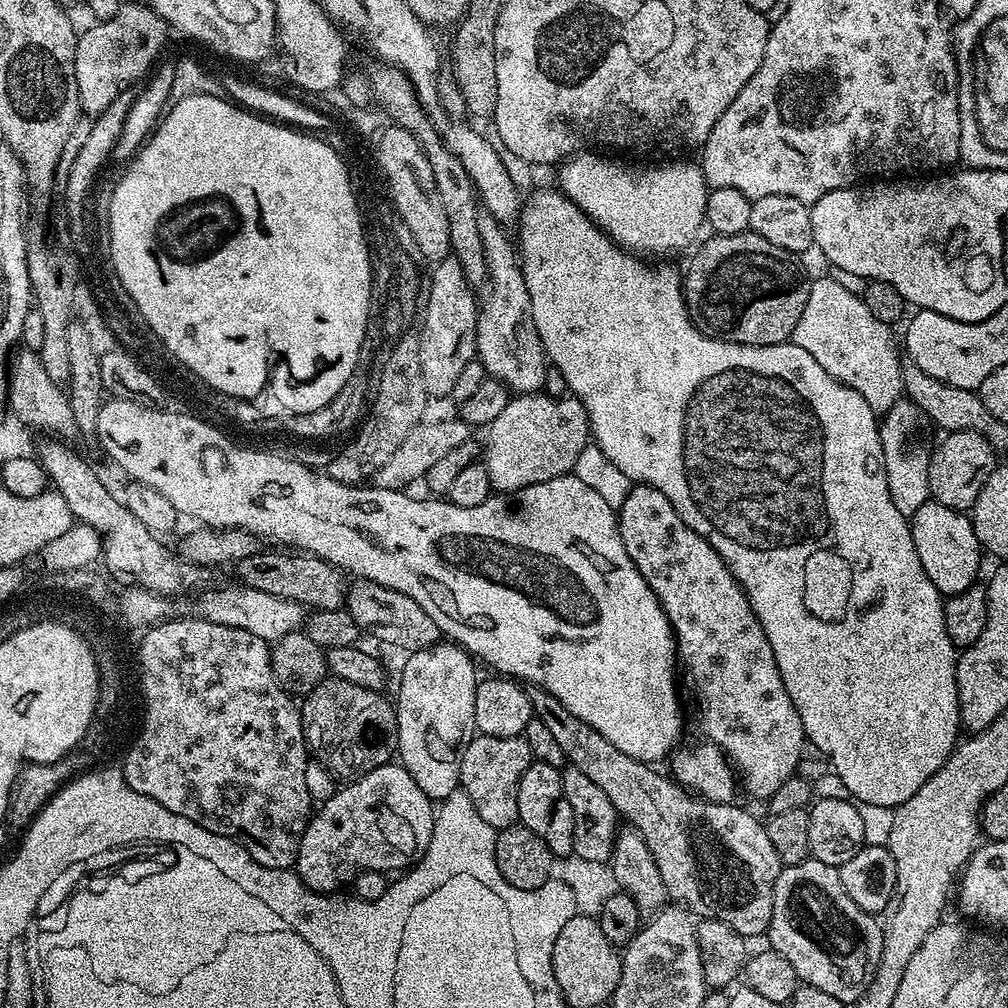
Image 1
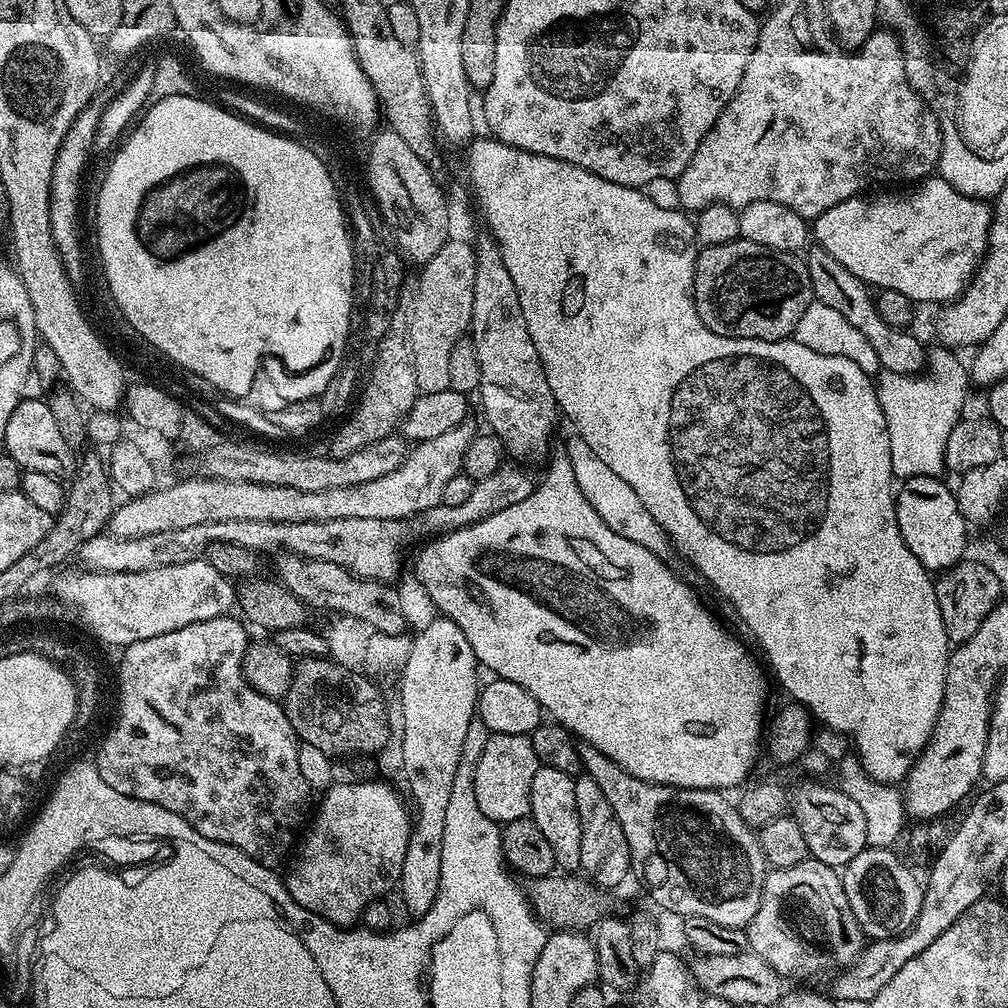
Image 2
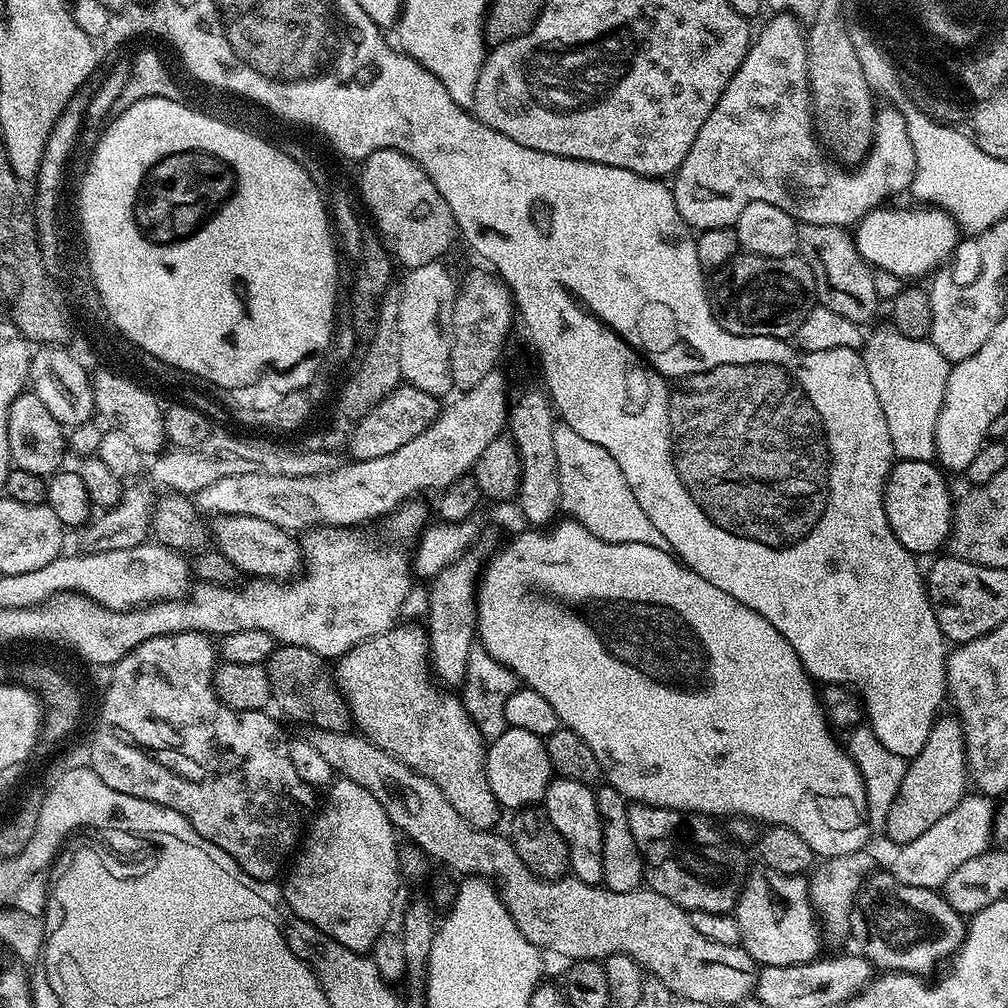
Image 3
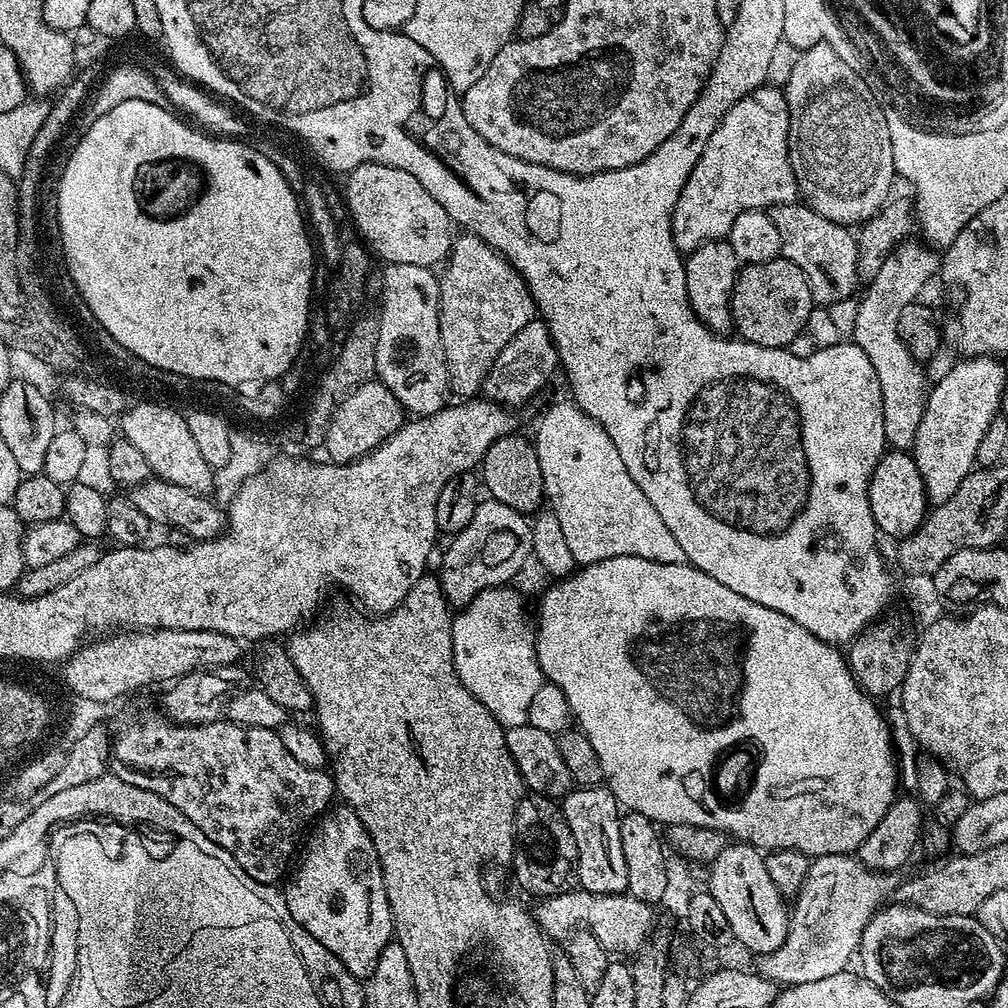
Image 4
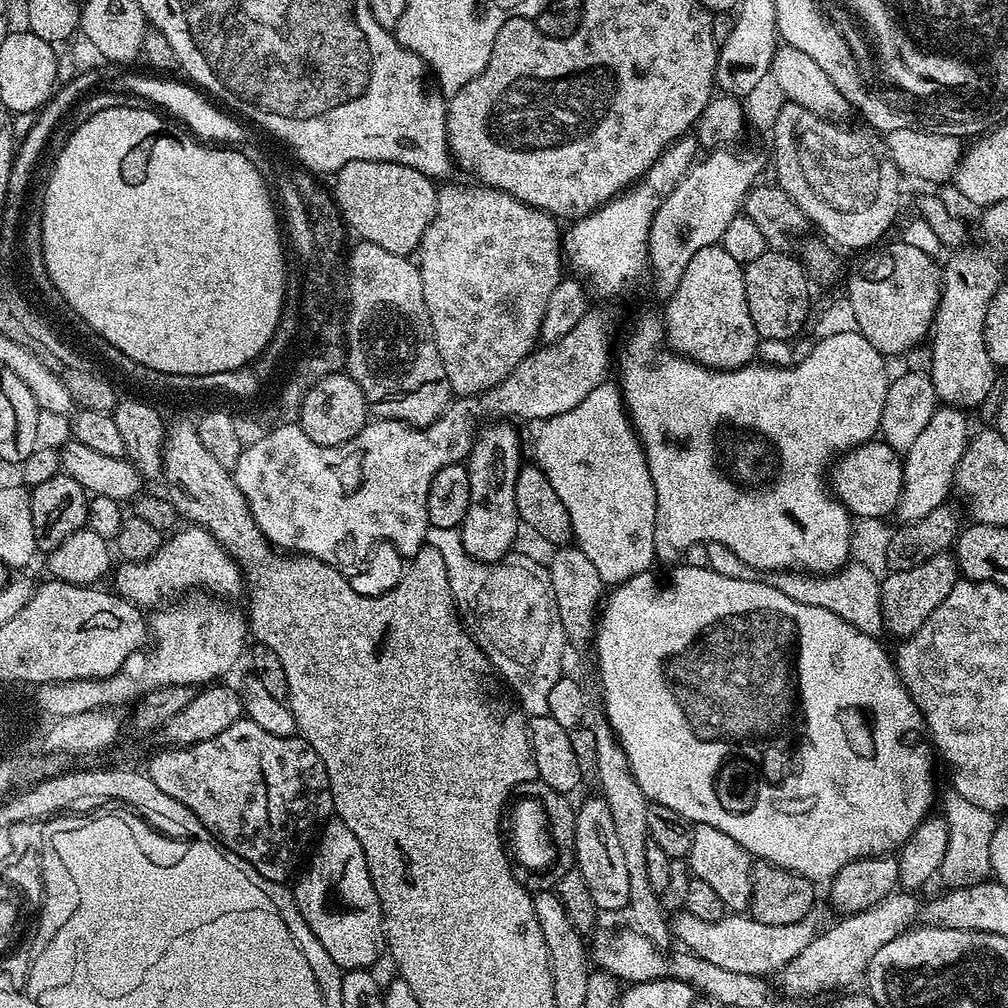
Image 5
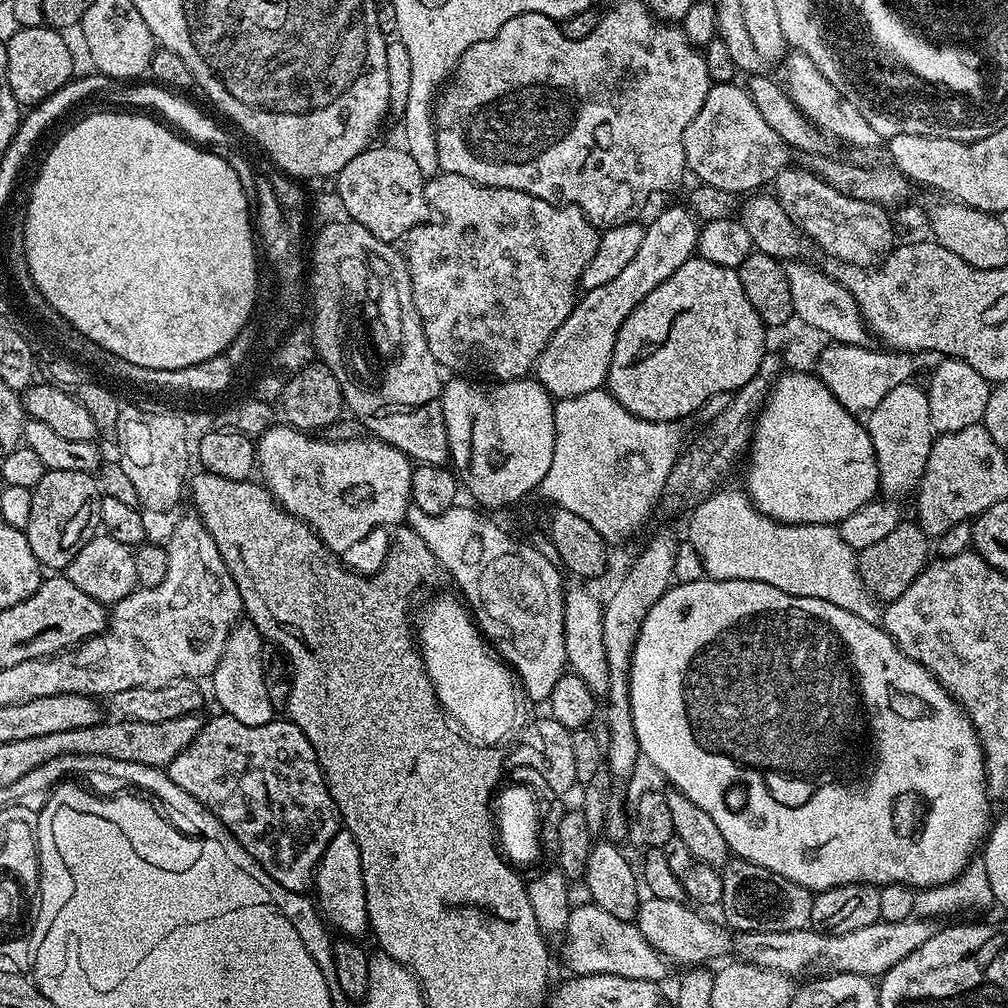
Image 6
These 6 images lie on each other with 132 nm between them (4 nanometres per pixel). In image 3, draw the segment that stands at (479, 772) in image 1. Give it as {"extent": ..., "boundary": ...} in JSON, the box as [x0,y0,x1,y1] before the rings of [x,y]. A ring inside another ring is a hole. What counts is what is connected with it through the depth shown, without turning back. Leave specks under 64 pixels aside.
{"extent":[484,729,554,810],"boundary":[[[506,729],[498,739],[487,745],[484,765],[492,793],[504,810],[539,805],[546,794],[548,783],[554,778],[544,740],[538,734],[530,734],[530,730]]]}

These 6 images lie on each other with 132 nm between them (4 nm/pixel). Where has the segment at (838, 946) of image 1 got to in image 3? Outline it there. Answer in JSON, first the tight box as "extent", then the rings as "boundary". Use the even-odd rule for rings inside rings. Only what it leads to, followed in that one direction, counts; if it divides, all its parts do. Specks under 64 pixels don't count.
{"extent":[734,867,822,968],"boundary":[[[753,867],[748,873],[734,915],[740,931],[740,944],[748,951],[750,958],[756,960],[757,965],[766,968],[794,966],[815,960],[821,955],[822,924],[812,905],[809,881],[803,875],[791,876],[772,868]]]}

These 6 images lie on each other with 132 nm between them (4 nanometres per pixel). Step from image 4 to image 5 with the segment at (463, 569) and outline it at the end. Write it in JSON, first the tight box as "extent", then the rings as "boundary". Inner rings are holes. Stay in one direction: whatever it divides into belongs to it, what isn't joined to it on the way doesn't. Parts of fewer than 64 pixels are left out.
{"extent":[460,422,522,564],"boundary":[[[488,422],[479,429],[466,461],[470,478],[470,506],[460,525],[466,554],[483,564],[495,564],[513,551],[516,531],[521,531],[520,515],[514,506],[514,482],[522,467],[520,436],[508,422]]]}

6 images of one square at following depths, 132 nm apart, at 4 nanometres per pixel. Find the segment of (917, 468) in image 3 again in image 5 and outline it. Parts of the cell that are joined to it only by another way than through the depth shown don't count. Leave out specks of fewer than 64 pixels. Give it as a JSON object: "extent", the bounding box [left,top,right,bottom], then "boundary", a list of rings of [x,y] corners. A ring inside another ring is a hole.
{"extent":[830,438,904,518],"boundary":[[[873,438],[867,444],[843,453],[831,465],[830,487],[836,497],[853,517],[888,518],[893,515],[902,494],[904,462],[901,453],[884,443],[883,439]]]}

